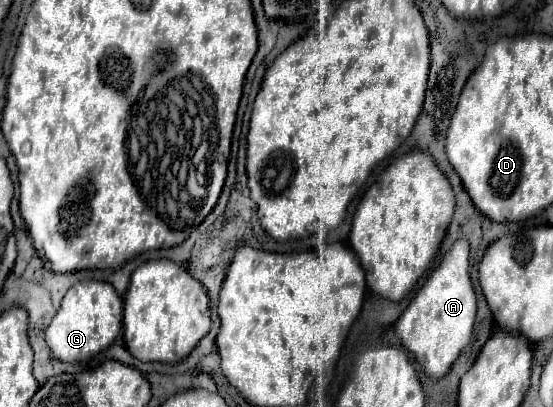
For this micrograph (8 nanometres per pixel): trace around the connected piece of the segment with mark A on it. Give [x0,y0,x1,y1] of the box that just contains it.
[395,238,477,378]

